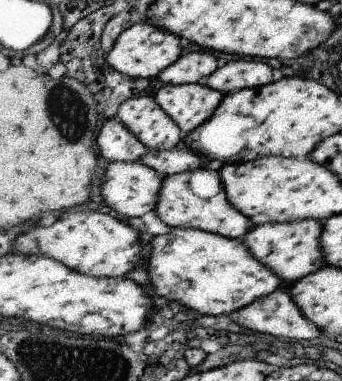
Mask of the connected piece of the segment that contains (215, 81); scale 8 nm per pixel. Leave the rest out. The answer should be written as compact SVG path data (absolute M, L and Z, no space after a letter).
M231 60L210 74L204 84L224 95L254 89L273 82L271 68L257 60Z

